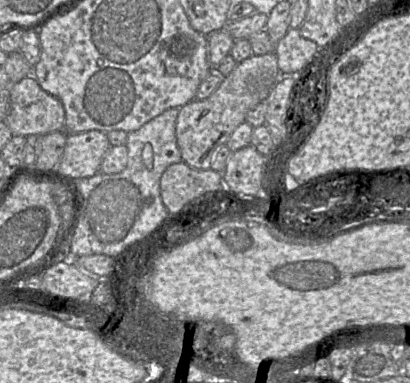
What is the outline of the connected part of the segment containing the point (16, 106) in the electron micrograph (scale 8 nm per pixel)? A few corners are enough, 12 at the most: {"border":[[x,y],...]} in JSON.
{"border":[[33,76],[11,90],[12,135],[64,129],[65,111]]}

